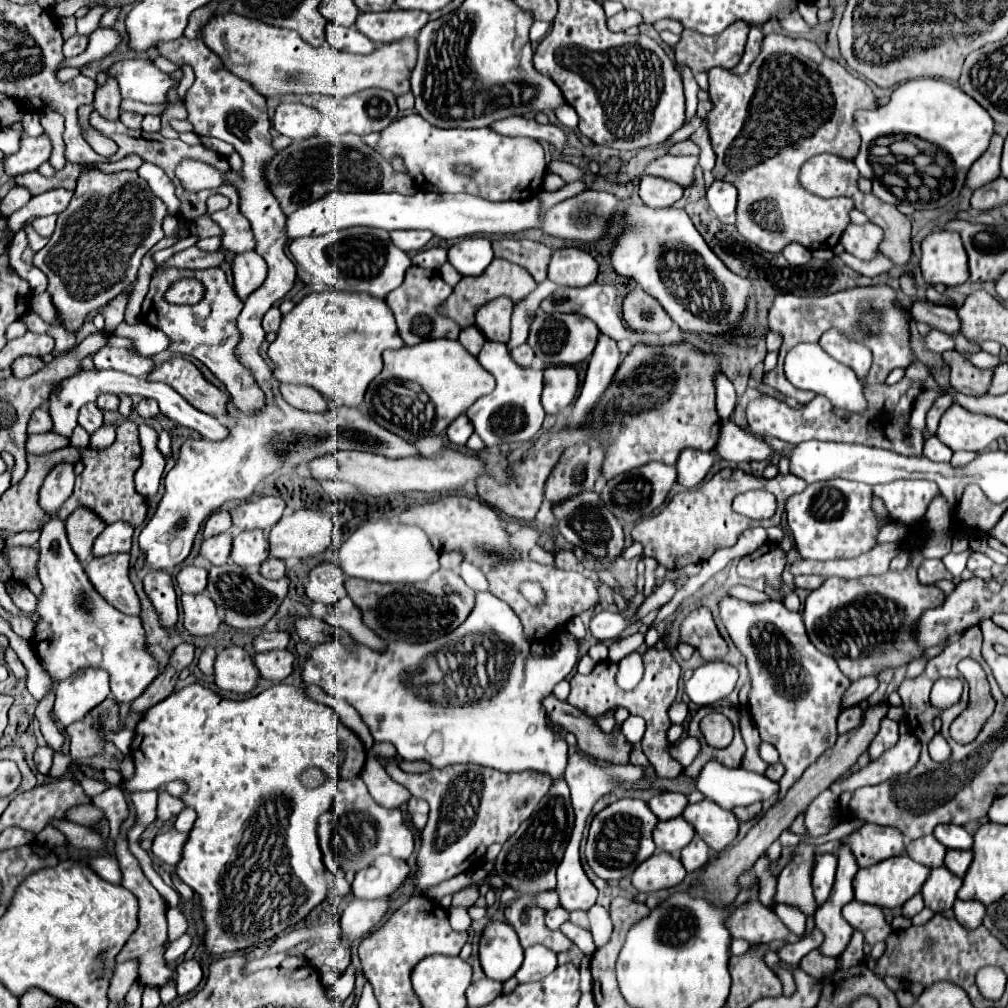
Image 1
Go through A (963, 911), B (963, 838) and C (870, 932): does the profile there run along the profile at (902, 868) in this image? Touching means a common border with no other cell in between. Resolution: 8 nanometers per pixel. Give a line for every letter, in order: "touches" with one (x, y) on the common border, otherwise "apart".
A: apart
B: apart
C: touches (868, 903)

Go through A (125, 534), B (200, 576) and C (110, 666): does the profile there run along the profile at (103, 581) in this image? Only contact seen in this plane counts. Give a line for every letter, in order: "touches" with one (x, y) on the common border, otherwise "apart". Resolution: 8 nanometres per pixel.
A: touches (109, 553)
B: apart
C: touches (103, 597)

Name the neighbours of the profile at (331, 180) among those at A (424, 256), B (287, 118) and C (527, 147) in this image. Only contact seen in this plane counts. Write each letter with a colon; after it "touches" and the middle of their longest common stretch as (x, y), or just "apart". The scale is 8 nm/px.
A: apart
B: touches (302, 139)
C: touches (382, 156)

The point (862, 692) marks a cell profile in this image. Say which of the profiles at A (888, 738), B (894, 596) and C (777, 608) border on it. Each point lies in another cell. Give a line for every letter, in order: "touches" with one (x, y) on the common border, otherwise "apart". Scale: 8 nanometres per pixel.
A: apart
B: touches (866, 675)
C: touches (844, 694)

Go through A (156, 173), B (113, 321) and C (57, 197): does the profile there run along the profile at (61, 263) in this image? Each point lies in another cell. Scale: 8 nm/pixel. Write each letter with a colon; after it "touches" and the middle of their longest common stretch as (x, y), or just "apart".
A: touches (152, 191)
B: touches (112, 299)
C: touches (68, 203)

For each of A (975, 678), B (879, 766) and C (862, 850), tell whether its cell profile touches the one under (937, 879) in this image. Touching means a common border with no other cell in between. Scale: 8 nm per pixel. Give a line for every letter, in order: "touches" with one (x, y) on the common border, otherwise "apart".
A: apart
B: apart
C: apart

